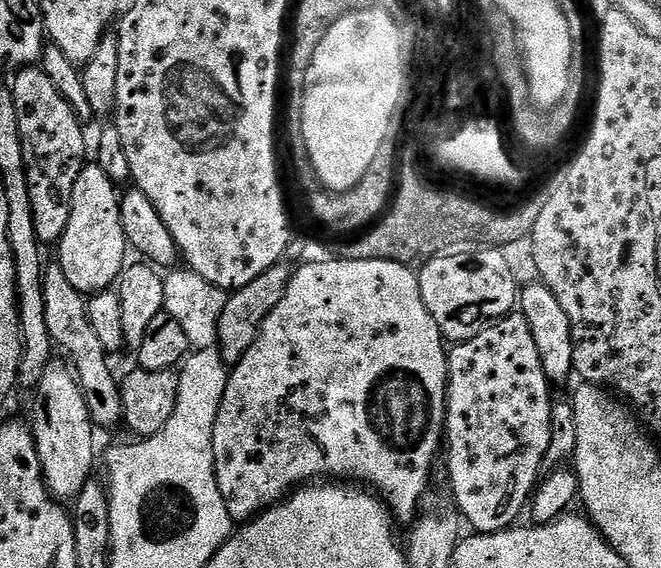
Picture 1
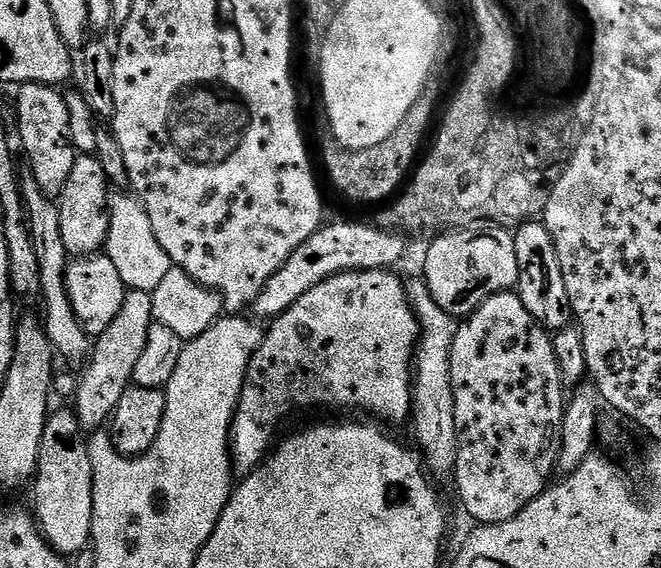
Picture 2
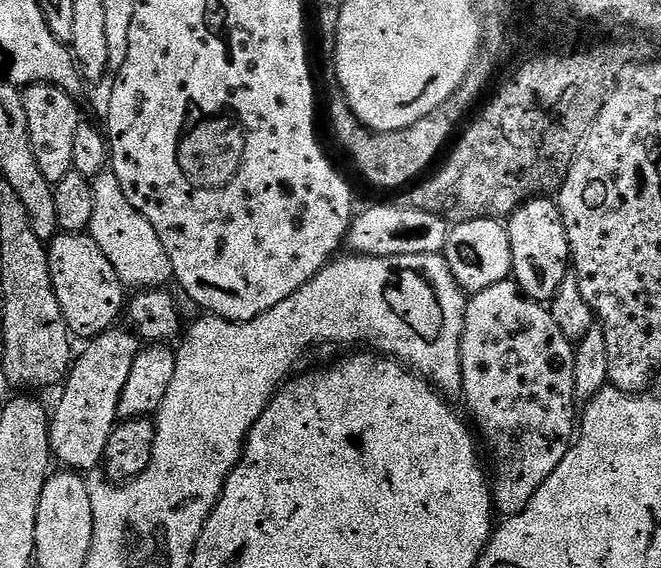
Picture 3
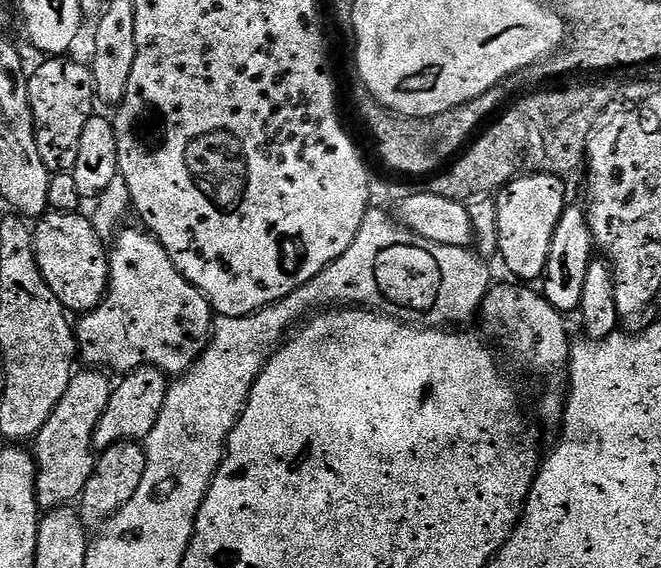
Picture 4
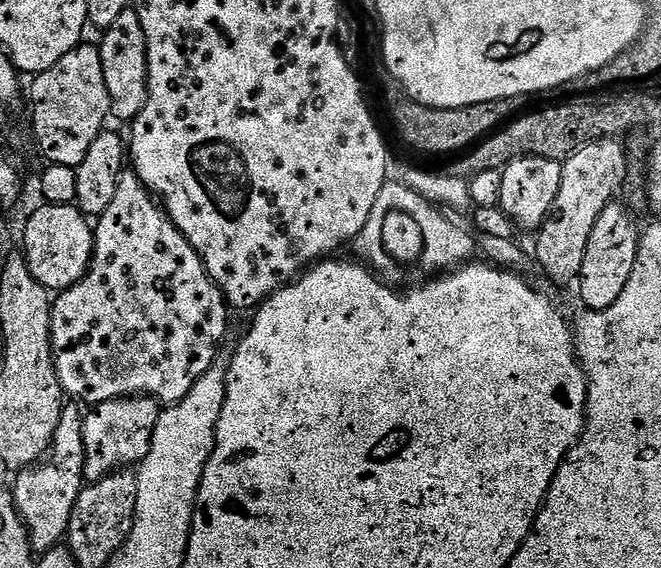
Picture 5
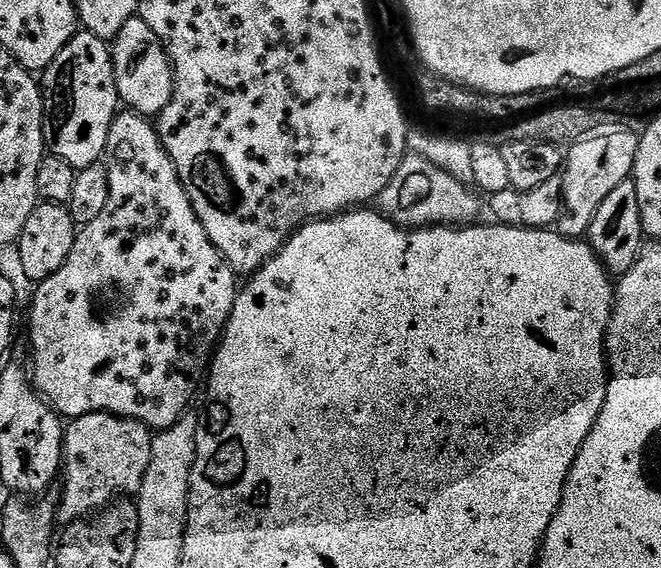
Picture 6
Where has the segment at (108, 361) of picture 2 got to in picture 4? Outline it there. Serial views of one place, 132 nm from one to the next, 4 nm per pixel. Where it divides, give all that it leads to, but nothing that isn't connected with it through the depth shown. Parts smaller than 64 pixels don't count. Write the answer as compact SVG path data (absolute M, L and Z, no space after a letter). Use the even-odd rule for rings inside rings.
M84 370L88 372L77 371L73 375L70 386L66 386L66 394L62 394L62 402L58 402L58 406L54 406L54 414L50 414L50 418L46 418L46 426L42 426L42 430L34 438L34 455L36 458L36 501L39 502L41 509L51 510L53 508L62 508L71 505L73 502L79 501L80 495L86 490L86 482L90 482L90 474L94 474L96 469L97 449L94 447L94 430L98 426L98 422L102 418L102 414L106 410L106 406L112 397L114 387L113 381L108 381L109 377L100 370Z

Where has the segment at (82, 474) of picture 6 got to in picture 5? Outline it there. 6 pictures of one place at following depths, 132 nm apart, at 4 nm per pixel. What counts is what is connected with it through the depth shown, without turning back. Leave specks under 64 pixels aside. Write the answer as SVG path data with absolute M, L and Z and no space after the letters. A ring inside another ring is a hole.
M125 396L122 400L95 405L85 415L82 430L85 481L101 480L111 472L139 466L150 450L154 426L158 426L161 411L161 405L150 396Z

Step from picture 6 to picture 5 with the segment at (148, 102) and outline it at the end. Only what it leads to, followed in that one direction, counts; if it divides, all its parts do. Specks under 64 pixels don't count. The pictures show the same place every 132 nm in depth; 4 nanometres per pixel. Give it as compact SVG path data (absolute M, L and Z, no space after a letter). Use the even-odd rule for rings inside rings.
M135 7L128 8L109 28L103 29L104 41L98 47L102 58L102 70L106 78L106 88L110 90L112 116L115 119L131 122L148 104L148 47L146 34L142 34L142 22L138 18Z

